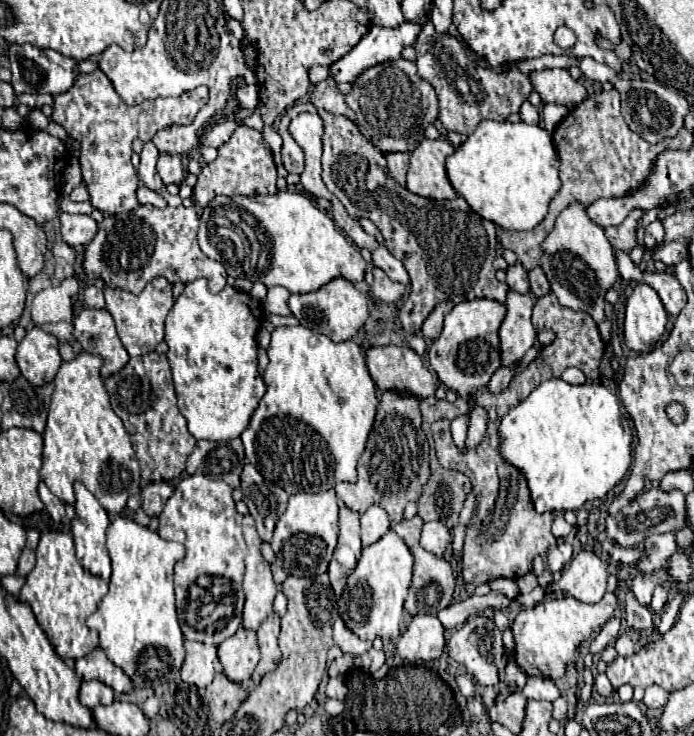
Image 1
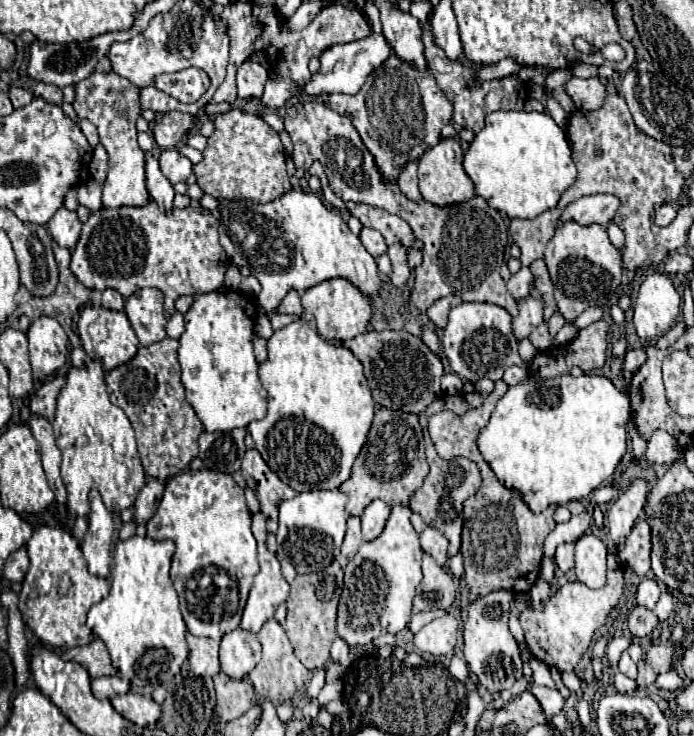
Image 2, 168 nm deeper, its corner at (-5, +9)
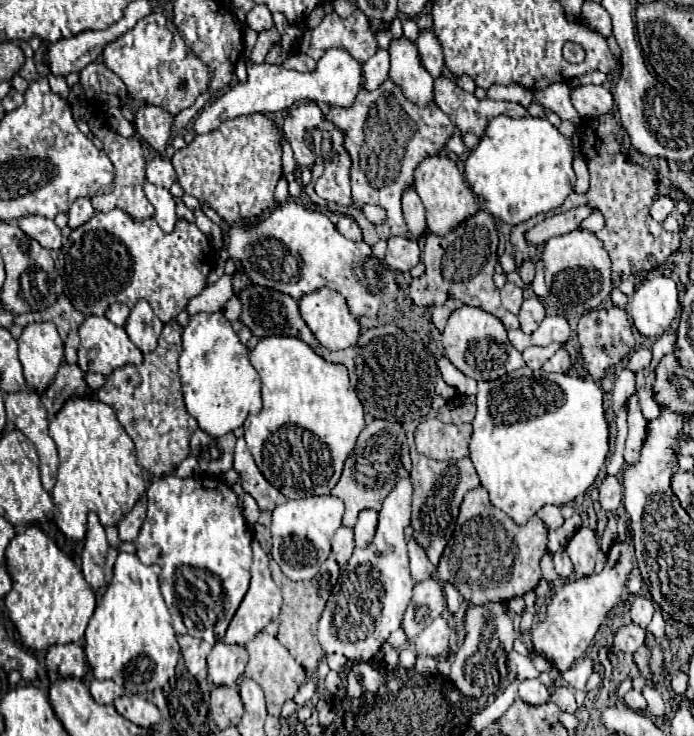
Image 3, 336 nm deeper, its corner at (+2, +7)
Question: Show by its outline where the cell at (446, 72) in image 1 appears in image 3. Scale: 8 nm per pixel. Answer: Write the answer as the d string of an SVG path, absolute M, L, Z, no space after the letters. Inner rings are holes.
M450 77L434 79L434 103L456 123L456 127L466 133L474 133L478 137L484 135L486 125L496 115L524 117L526 109L518 103L500 103L492 99L476 99L472 93L462 91Z

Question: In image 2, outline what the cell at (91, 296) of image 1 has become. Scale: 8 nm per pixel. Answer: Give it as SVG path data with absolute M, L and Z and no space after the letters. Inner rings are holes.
M107 289L107 291L103 291L103 299L101 299L101 305L103 305L105 309L123 311L123 307L125 307L125 301L123 301L123 297L121 297L119 293L115 293L113 289Z

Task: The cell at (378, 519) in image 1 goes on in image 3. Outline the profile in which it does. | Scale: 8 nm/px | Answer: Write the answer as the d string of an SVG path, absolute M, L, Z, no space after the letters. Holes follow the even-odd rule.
M364 509L358 515L358 521L354 525L354 541L356 547L366 547L376 533L376 523L378 523L378 513L372 509Z

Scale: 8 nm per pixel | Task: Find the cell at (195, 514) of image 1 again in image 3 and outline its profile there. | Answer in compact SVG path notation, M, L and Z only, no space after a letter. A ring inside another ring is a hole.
M176 473L164 475L158 481L154 481L148 491L148 515L144 519L144 525L140 529L140 535L136 539L136 555L146 565L160 565L160 589L164 595L164 601L172 613L174 629L176 633L186 633L192 637L200 637L208 643L216 643L224 639L230 619L234 617L242 597L248 591L250 583L250 565L252 565L252 531L238 507L238 495L222 481L212 477L178 477ZM196 569L202 573L202 581L210 581L208 589L202 591L194 583L190 583L184 575L196 575Z

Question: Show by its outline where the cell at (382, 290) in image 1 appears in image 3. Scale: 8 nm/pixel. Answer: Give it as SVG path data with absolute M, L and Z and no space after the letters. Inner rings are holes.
M392 237L388 239L386 249L386 265L392 271L406 273L420 261L420 249L416 241L408 241L404 237Z

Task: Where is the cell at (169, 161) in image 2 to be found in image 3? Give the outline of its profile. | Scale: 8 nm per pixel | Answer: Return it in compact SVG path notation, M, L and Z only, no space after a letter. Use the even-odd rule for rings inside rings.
M158 155L146 165L146 179L158 187L170 189L172 183L176 183L176 169L168 159Z

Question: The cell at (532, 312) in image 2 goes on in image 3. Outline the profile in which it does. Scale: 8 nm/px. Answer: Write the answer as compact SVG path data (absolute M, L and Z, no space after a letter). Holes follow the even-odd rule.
M528 297L522 303L522 309L518 313L518 319L520 319L520 329L524 333L536 331L538 325L542 323L542 319L544 319L544 303L538 297Z

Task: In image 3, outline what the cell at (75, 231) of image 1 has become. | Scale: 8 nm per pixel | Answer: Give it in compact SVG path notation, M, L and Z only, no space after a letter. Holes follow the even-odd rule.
M30 215L24 219L18 219L16 225L30 237L36 239L44 249L52 251L52 249L60 249L62 247L62 231L60 227L46 217L38 217L38 215Z

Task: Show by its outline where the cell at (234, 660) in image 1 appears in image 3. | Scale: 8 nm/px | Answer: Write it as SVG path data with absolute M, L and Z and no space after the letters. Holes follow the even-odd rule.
M216 643L208 655L208 679L214 685L234 687L248 663L248 651L244 645Z

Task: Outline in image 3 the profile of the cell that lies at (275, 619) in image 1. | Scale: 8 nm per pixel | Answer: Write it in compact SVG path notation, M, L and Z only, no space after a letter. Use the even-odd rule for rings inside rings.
M260 631L252 641L248 641L246 649L250 653L250 661L246 665L244 677L256 681L262 687L262 691L266 695L268 713L274 715L274 717L278 717L284 701L288 701L288 699L292 699L296 695L296 691L300 687L300 677L302 677L302 681L306 681L306 671L304 671L302 665L298 665L292 659L292 655L288 653L288 649L274 635L268 635L266 631Z

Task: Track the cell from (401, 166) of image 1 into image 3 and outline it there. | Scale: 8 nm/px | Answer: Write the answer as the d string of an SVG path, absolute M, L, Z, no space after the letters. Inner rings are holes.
M408 187L402 195L402 211L404 211L404 219L410 233L416 239L420 239L426 231L426 217L424 217L424 205L412 187Z

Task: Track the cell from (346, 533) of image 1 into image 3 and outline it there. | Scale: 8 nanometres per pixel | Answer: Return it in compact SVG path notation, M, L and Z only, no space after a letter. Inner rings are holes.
M342 525L336 531L334 541L332 541L332 553L334 553L334 557L336 557L340 567L344 567L348 563L352 551L354 551L354 531L350 527Z

